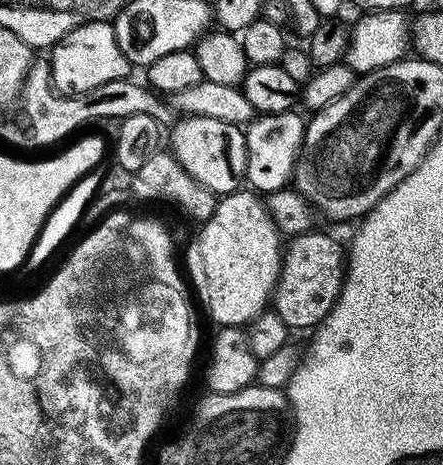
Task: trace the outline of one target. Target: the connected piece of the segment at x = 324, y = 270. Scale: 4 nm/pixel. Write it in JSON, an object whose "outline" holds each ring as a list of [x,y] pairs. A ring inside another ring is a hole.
{"outline":[[[312,230],[294,235],[286,241],[283,269],[275,283],[273,310],[288,326],[311,324],[318,326],[337,302],[347,266],[344,245],[339,245],[327,232]]]}

